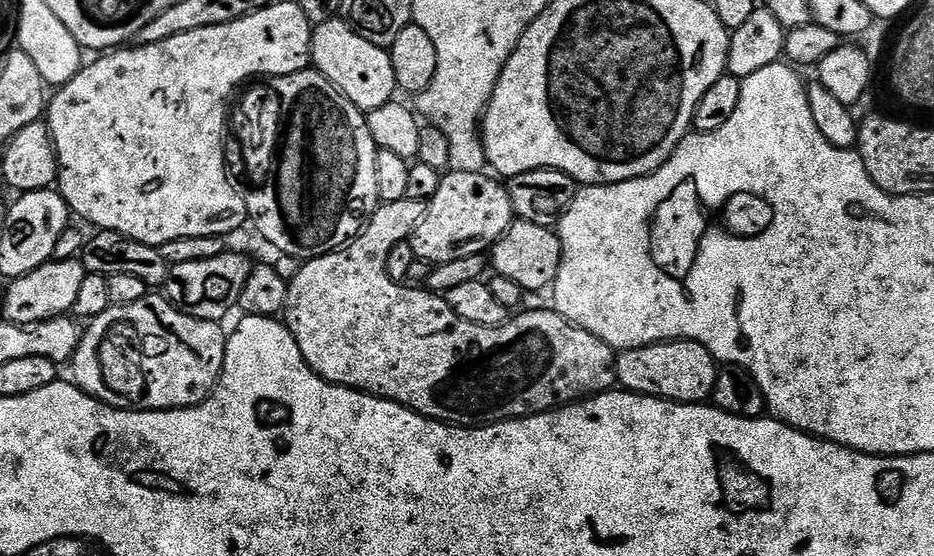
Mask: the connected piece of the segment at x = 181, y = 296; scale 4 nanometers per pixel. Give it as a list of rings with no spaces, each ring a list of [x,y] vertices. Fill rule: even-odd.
[[[226,250],[221,256],[198,262],[173,264],[168,269],[168,280],[162,292],[179,312],[199,320],[219,322],[228,310],[239,305],[242,290],[246,290],[246,278],[250,278],[253,267],[253,261],[248,261],[246,257],[239,256],[232,250]]]

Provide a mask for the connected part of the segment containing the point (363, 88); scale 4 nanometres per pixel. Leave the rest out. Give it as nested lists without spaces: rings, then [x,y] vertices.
[[[343,18],[313,27],[311,63],[315,71],[321,72],[343,96],[350,98],[350,102],[365,113],[393,103],[395,96],[392,95],[397,95],[391,51],[374,46],[374,42],[366,42],[366,38],[362,38],[362,34],[352,29]]]

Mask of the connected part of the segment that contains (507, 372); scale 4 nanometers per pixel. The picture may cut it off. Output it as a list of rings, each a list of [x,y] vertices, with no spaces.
[[[400,199],[398,202],[381,204],[372,215],[368,223],[361,229],[355,239],[348,242],[341,249],[326,255],[309,259],[301,263],[300,273],[288,282],[288,297],[284,311],[284,324],[291,330],[292,337],[298,342],[298,350],[302,358],[330,384],[341,384],[344,388],[354,388],[382,400],[392,400],[404,408],[410,408],[419,416],[427,416],[429,420],[443,420],[445,424],[457,426],[479,426],[481,424],[500,424],[503,420],[521,420],[524,416],[536,416],[540,412],[550,412],[565,404],[574,404],[577,400],[587,400],[589,396],[598,396],[607,392],[616,384],[617,353],[605,340],[600,340],[594,334],[582,330],[576,324],[571,324],[565,316],[560,316],[555,310],[548,312],[524,312],[521,316],[513,315],[504,324],[491,328],[478,326],[474,322],[466,322],[448,305],[443,295],[425,290],[420,286],[405,286],[392,280],[386,270],[386,259],[400,241],[411,237],[412,231],[426,214],[427,200]]]

